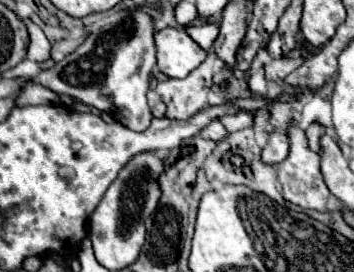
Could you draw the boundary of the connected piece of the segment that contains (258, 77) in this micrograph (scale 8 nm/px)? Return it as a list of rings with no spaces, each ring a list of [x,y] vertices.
[[[263,68],[257,74],[249,76],[249,88],[253,96],[267,96],[267,80],[263,76]]]

